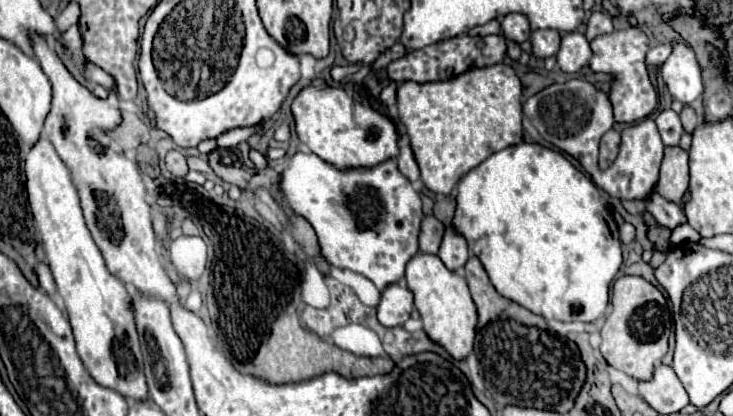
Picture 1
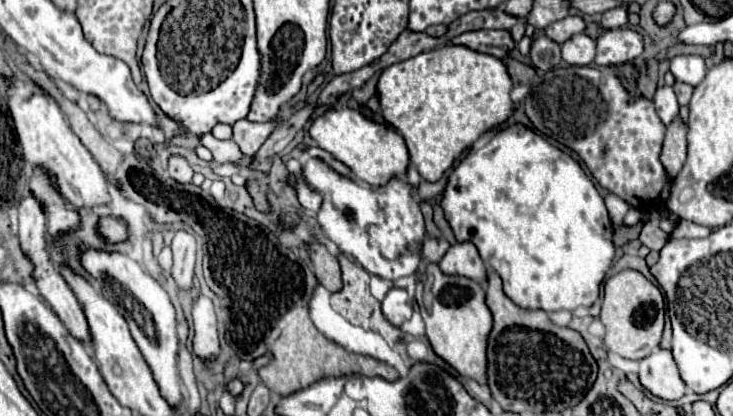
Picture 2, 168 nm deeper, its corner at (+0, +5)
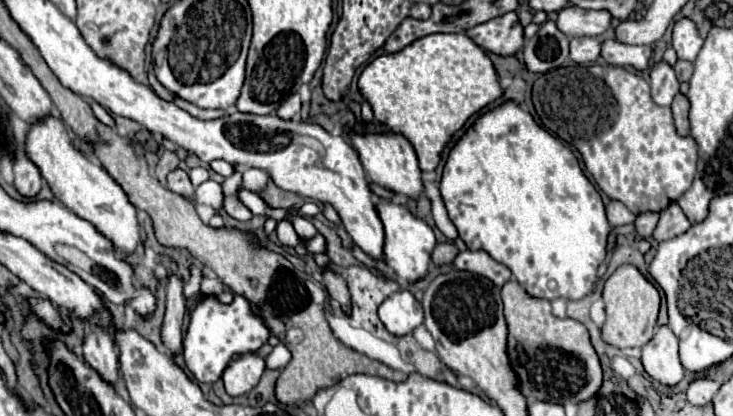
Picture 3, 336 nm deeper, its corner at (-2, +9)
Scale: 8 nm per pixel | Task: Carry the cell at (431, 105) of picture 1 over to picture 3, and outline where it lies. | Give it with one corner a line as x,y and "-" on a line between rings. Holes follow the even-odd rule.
464,32
428,34
400,52
374,58
362,70
358,88
372,106
374,118
392,132
404,134
414,146
424,172
438,166
444,144
474,112
502,96
490,58

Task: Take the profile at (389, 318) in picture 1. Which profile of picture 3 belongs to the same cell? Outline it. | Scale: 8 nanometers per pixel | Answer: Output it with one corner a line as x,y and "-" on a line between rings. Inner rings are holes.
400,290
388,296
380,304
378,316
386,330
394,336
412,334
414,328
418,328
424,322
424,310
408,290

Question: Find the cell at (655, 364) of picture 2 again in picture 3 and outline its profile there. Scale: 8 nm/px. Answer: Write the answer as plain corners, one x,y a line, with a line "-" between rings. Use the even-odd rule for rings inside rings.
658,326
652,340
642,346
642,364
654,380
666,386
674,386
684,378
678,360
678,338
668,326

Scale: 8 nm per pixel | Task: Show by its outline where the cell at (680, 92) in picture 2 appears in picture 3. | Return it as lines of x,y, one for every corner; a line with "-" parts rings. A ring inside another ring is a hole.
676,60
674,64
674,70
676,70
676,76
680,82
686,82
690,76
692,76
692,70
694,70
694,64
688,62
688,60

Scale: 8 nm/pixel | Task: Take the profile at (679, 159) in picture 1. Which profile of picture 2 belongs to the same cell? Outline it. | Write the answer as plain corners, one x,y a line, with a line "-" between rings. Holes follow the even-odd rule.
674,120
666,130
660,160
662,160
662,164
664,164
670,178
676,178
680,174
684,162
686,162
686,152
688,152
686,130
688,128
682,120

